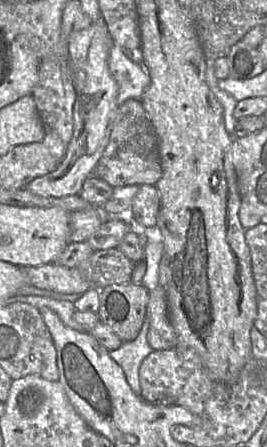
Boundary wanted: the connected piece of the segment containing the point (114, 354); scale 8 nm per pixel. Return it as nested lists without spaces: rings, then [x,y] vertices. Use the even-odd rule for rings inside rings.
[[[146,319],[135,340],[123,342],[118,349],[108,351],[111,358],[122,367],[128,384],[137,395],[140,395],[141,392],[139,380],[140,365],[154,350],[147,341],[148,329],[149,321]]]

